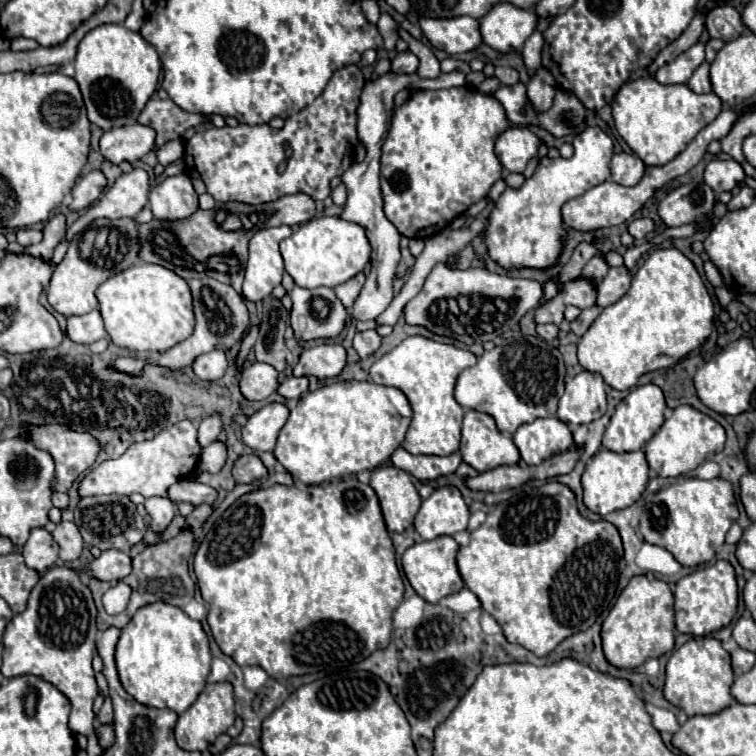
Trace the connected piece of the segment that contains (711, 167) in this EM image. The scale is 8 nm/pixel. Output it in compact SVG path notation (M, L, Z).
M713 159L705 167L703 179L715 193L723 193L723 191L733 191L735 185L745 179L745 173L743 173L743 167L733 159L729 161Z

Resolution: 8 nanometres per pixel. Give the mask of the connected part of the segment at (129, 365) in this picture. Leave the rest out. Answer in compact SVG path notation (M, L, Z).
M121 357L115 361L117 369L119 371L125 371L125 373L141 373L141 367L143 367L143 361L139 359L131 359L131 357Z

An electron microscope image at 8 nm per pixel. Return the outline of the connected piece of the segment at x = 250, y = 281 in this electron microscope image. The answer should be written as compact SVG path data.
M279 225L261 229L249 241L249 261L243 281L243 297L249 301L263 301L281 283L283 257L279 243L291 235L291 227Z

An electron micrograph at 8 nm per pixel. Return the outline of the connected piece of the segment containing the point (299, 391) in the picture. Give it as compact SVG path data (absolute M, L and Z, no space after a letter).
M287 377L287 379L279 385L277 393L283 395L285 399L299 399L299 397L307 391L307 385L309 385L307 377Z

